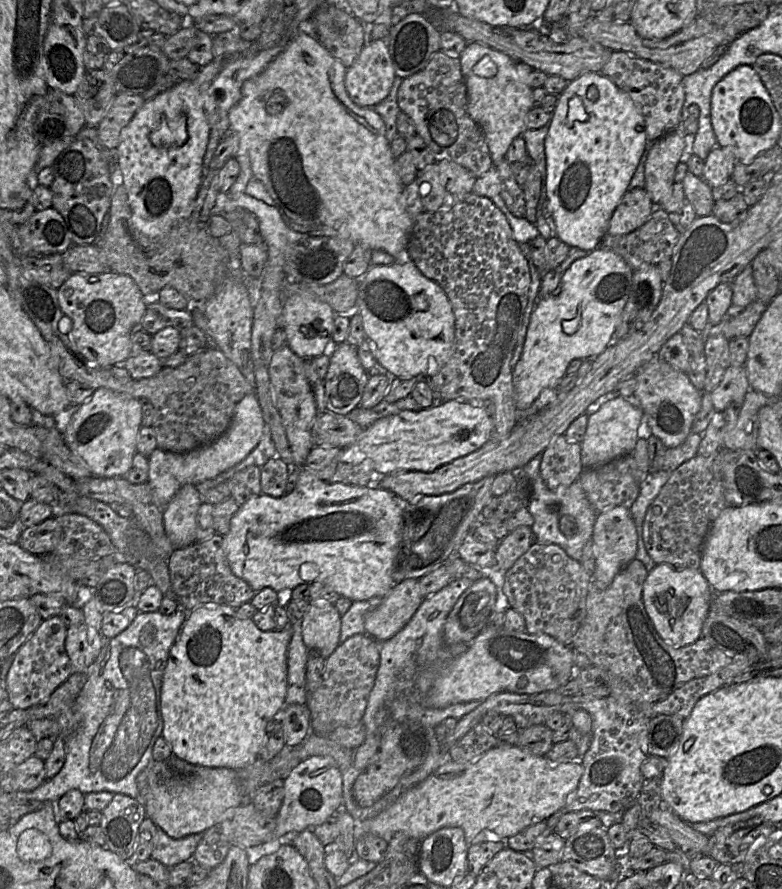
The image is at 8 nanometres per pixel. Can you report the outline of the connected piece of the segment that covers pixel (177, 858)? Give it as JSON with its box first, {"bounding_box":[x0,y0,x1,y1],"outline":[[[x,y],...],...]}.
{"bounding_box":[151,826,218,868],"outline":[[[218,826],[206,831],[191,834],[181,839],[169,837],[161,828],[157,827],[153,837],[153,849],[151,858],[159,861],[167,868],[171,868],[181,862],[193,859],[194,851],[207,832],[218,830]]]}

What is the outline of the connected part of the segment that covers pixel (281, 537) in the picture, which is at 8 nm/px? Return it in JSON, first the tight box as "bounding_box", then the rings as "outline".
{"bounding_box":[223,466,403,602],"outline":[[[291,466],[291,469],[297,471],[299,474],[296,488],[292,493],[286,493],[281,497],[272,497],[265,494],[252,496],[239,507],[238,511],[232,517],[230,530],[223,536],[223,550],[233,574],[246,581],[256,592],[265,587],[270,587],[278,594],[282,595],[287,594],[301,584],[312,585],[314,583],[322,583],[330,586],[341,597],[348,598],[353,602],[365,601],[372,597],[386,596],[394,587],[392,571],[401,539],[403,502],[394,493],[380,488],[377,485],[377,481],[365,487],[332,483],[322,481],[305,467]]]}

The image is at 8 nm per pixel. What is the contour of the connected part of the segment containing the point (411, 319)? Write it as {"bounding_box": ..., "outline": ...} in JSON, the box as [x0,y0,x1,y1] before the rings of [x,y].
{"bounding_box":[344,260,455,377],"outline":[[[411,260],[391,265],[371,265],[358,279],[358,296],[353,311],[344,315],[350,319],[357,313],[361,316],[372,354],[390,376],[432,377],[446,364],[454,350],[455,317],[451,303],[442,287],[425,277]]]}

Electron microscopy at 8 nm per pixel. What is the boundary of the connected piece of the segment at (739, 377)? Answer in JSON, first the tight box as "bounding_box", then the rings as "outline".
{"bounding_box":[711,365,750,411],"outline":[[[730,365],[719,384],[711,392],[712,404],[716,411],[723,411],[733,402],[743,402],[750,389],[744,366]]]}

